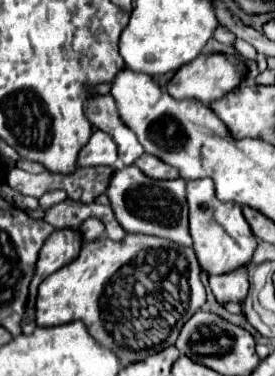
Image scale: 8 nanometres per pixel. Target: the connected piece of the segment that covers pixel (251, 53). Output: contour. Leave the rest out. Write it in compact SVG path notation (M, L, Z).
M235 41L235 49L239 55L245 60L257 60L257 51L251 44L243 43L243 41Z

